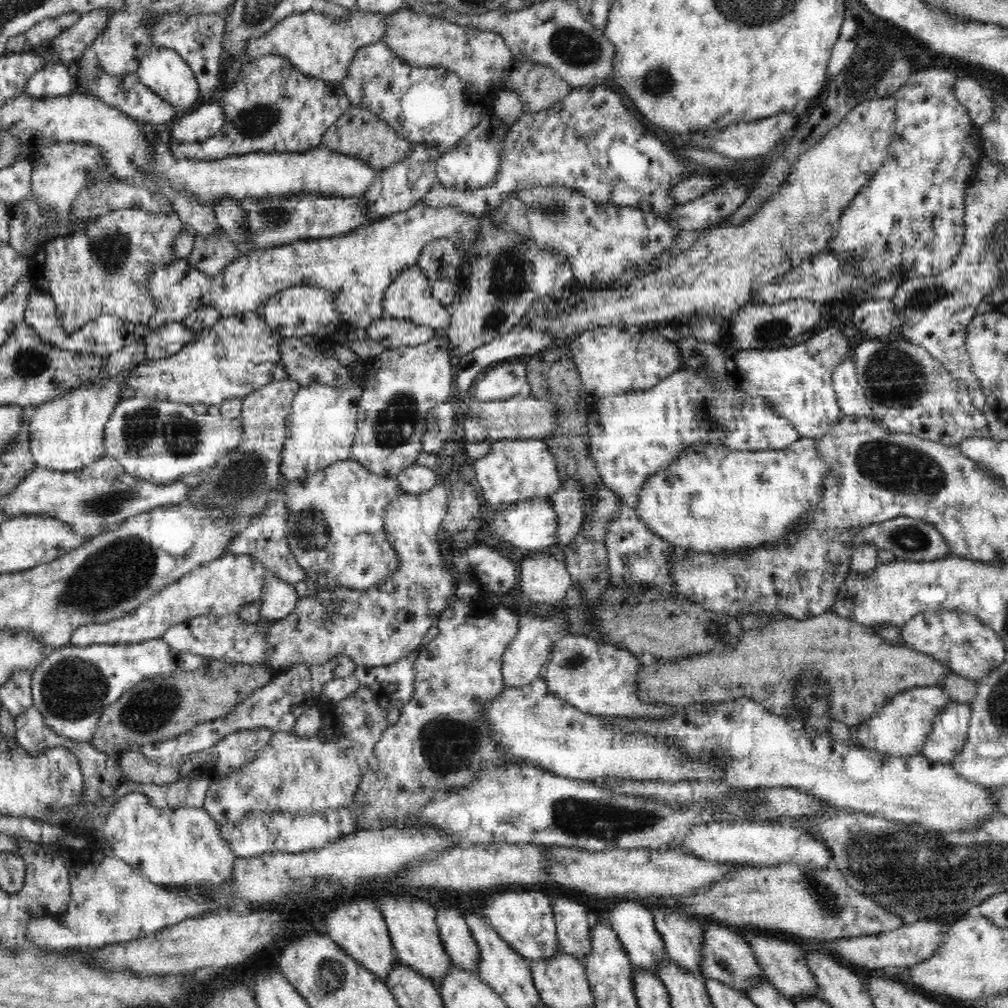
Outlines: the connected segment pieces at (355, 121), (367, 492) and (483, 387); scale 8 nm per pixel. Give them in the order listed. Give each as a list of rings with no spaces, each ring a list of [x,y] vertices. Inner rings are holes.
[[[351,104],[324,133],[321,146],[336,153],[358,157],[370,164],[370,167],[381,171],[406,159],[412,151],[412,144],[410,139],[400,136],[390,124],[368,107]]]
[[[350,458],[320,470],[304,481],[284,481],[280,491],[288,505],[288,530],[286,539],[298,564],[313,579],[318,588],[331,590],[342,586],[348,590],[368,590],[392,578],[398,570],[398,553],[388,541],[384,527],[386,506],[396,500],[399,483],[397,478],[378,476]]]
[[[520,363],[498,364],[476,382],[474,396],[478,403],[510,399],[518,396],[527,381],[527,366]]]

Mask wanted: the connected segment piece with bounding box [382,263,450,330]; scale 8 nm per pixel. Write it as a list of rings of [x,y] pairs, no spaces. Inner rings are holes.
[[[418,263],[414,266],[402,269],[393,283],[386,287],[382,301],[384,316],[406,319],[414,324],[432,327],[434,330],[444,328],[447,330],[450,324],[450,314],[446,307],[432,296],[430,279],[420,270]]]

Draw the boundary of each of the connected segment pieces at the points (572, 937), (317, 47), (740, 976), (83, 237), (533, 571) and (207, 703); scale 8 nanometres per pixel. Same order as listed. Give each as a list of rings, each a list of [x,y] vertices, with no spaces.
[[[558,896],[552,900],[552,912],[560,948],[577,958],[582,965],[586,964],[586,956],[591,949],[590,926],[586,920],[586,908],[584,904],[578,904],[574,898]]]
[[[358,8],[352,10],[353,14],[346,20],[333,20],[314,9],[283,18],[275,27],[262,33],[262,36],[250,37],[250,40],[247,40],[245,60],[252,62],[268,54],[281,56],[306,76],[320,77],[326,82],[342,85],[356,50],[380,41],[387,29],[385,20],[390,17],[382,13],[360,11]]]
[[[701,920],[703,928],[702,952],[702,975],[704,978],[711,978],[722,981],[726,985],[740,991],[744,991],[766,979],[762,973],[756,955],[752,952],[750,945],[745,941],[740,929],[733,929],[716,922]]]
[[[139,208],[113,210],[91,221],[82,234],[60,235],[46,240],[32,256],[28,277],[33,286],[54,299],[58,319],[67,333],[103,314],[118,316],[135,325],[148,324],[156,307],[147,292],[147,276],[155,266],[171,265],[176,258],[173,240],[182,229],[182,222],[174,214],[153,214]]]
[[[533,554],[517,560],[520,566],[520,588],[532,603],[556,605],[572,587],[565,561],[552,555]]]
[[[208,659],[208,666],[204,666],[200,670],[192,670],[192,672],[176,670],[168,676],[162,674],[158,678],[142,680],[140,684],[136,684],[134,688],[124,692],[120,700],[114,701],[103,709],[89,743],[96,750],[117,758],[126,752],[138,752],[142,745],[177,737],[182,733],[187,733],[197,724],[226,716],[238,703],[249,697],[255,690],[267,685],[271,680],[270,667],[216,659]]]

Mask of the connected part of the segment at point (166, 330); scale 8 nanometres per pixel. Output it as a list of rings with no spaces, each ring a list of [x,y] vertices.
[[[172,322],[150,330],[143,336],[146,345],[146,360],[156,361],[172,357],[184,346],[194,342],[198,332],[193,332],[184,326],[183,322]]]

